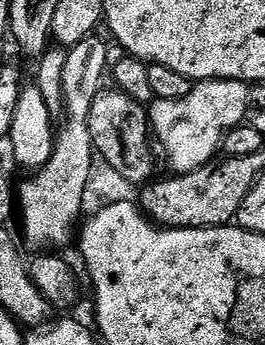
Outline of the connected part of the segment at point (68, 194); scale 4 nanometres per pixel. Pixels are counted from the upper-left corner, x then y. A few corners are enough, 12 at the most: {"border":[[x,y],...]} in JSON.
{"border":[[107,50],[67,52],[50,162],[17,190],[26,240],[61,250],[93,155],[88,119]]}

